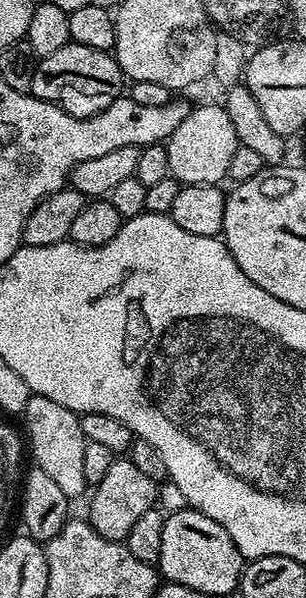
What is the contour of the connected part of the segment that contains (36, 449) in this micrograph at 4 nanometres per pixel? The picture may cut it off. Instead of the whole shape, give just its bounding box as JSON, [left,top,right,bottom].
[21,394,89,498]

